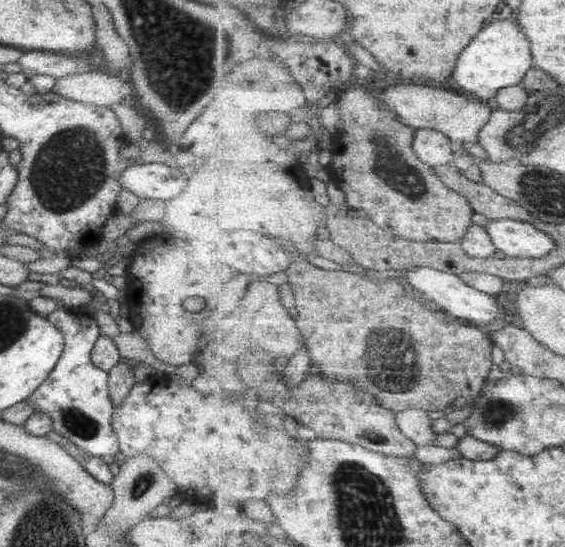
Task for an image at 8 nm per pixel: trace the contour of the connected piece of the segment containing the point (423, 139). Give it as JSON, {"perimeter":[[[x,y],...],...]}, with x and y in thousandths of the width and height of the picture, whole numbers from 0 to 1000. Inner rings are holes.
{"perimeter":[[[740,236],[731,256],[738,287],[766,307],[800,298],[805,287],[805,267],[807,263],[795,250],[772,236]]]}

